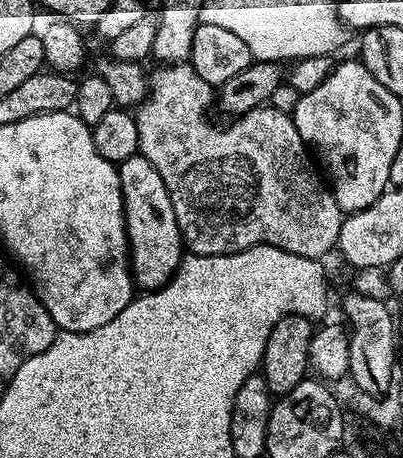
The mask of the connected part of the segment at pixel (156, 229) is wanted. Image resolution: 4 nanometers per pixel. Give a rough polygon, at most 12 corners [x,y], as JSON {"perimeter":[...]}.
{"perimeter":[[118,164],[134,282],[164,287],[185,254],[161,173]]}

